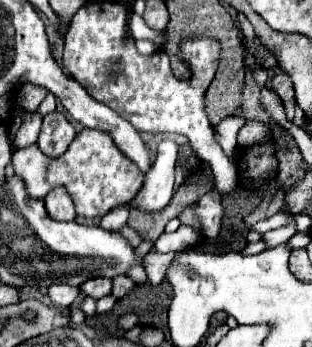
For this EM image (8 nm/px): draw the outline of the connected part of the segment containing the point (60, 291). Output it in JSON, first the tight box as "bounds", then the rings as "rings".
{"bounds":[48,284,78,308],"rings":[[[58,284],[58,286],[50,286],[48,288],[48,296],[52,300],[52,304],[56,308],[68,308],[76,296],[78,296],[78,288],[74,286],[64,286],[64,284]]]}

